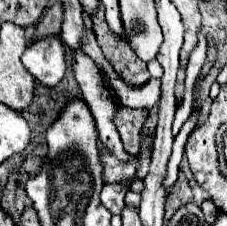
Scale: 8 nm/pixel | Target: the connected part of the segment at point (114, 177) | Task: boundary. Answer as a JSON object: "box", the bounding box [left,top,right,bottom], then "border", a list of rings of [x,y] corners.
{"box":[101,148,137,184],"border":[[[101,148],[101,158],[103,158],[103,180],[109,184],[133,178],[137,170],[137,158],[131,158],[131,162],[119,162],[105,148]]]}

